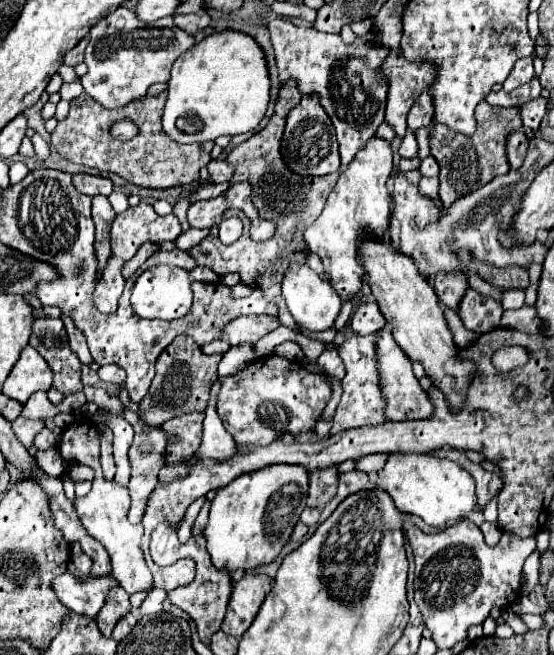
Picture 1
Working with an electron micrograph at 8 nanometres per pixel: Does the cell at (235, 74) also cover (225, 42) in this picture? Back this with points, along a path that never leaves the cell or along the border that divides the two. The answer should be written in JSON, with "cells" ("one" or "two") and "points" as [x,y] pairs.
{"cells":"one","points":[[225,59]]}

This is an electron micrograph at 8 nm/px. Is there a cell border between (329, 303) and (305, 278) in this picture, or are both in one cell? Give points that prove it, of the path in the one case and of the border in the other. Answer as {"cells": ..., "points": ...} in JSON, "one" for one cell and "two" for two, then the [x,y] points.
{"cells":"one","points":[[319,289]]}

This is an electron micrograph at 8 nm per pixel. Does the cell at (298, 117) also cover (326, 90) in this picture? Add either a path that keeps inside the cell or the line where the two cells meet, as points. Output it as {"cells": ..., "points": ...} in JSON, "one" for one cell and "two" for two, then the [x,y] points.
{"cells":"two","points":[[302,96],[317,95],[318,103],[321,103],[326,115],[329,115],[329,118],[332,120],[340,152],[340,168],[338,172]]}

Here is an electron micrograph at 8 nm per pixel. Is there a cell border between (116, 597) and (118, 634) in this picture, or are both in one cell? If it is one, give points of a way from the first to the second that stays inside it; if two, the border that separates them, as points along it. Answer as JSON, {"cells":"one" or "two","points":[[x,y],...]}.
{"cells":"two","points":[[112,638],[113,628],[115,628],[115,626],[117,625],[119,618],[122,618],[123,616],[125,616],[126,613],[133,611]]}

